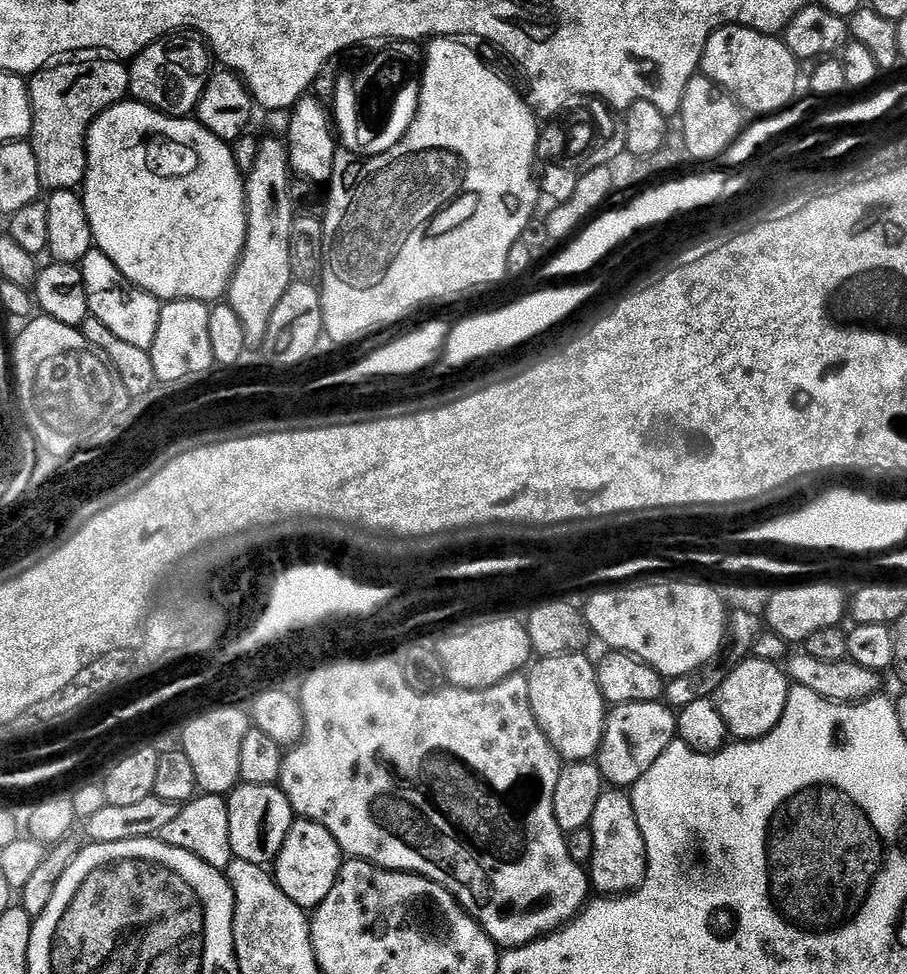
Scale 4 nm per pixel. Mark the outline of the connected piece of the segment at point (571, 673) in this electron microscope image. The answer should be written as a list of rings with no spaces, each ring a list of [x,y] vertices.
[[[579,652],[545,656],[537,659],[526,672],[530,710],[534,710],[542,734],[546,734],[554,750],[568,762],[592,760],[604,737],[606,701],[598,686],[595,663],[586,657]]]

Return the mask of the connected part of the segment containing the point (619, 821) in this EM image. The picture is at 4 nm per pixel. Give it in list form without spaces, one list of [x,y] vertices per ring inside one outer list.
[[[605,790],[594,806],[591,825],[594,850],[590,861],[590,884],[597,893],[608,898],[635,892],[646,878],[648,855],[638,818],[634,814],[632,797],[624,790]]]

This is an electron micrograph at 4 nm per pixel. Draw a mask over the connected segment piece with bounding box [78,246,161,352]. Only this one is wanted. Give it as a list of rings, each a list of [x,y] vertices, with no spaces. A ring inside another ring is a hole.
[[[95,246],[88,251],[78,267],[86,286],[86,302],[90,315],[98,318],[98,322],[106,325],[115,336],[122,338],[122,342],[130,342],[130,346],[138,346],[151,352],[154,334],[158,334],[161,301],[137,284],[131,284],[122,270],[118,270],[118,266],[114,266],[114,262],[110,262],[110,258],[106,258],[106,254],[102,254]]]

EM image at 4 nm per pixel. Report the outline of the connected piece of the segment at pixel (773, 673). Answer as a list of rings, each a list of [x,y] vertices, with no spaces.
[[[745,658],[735,665],[727,677],[721,679],[714,693],[716,709],[722,714],[729,733],[737,741],[757,740],[778,726],[786,710],[790,679],[787,671],[779,663]]]

